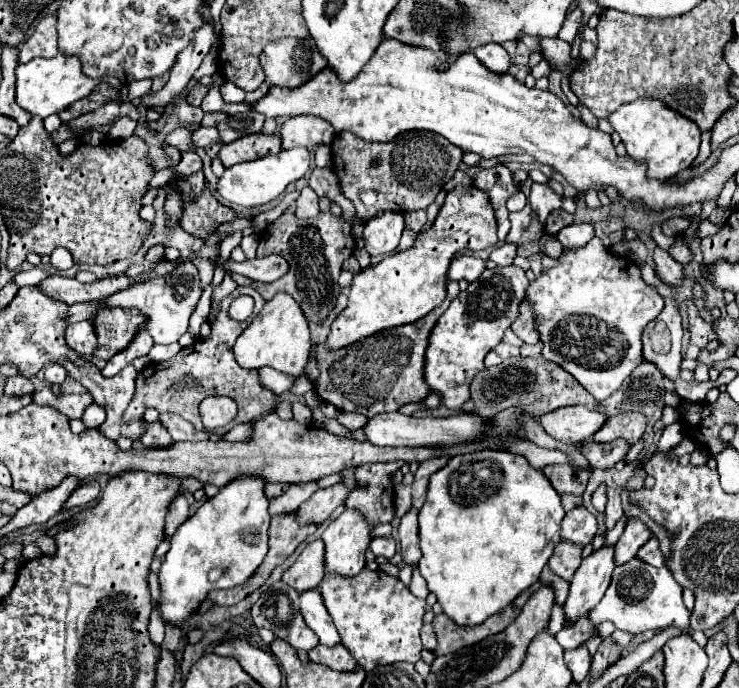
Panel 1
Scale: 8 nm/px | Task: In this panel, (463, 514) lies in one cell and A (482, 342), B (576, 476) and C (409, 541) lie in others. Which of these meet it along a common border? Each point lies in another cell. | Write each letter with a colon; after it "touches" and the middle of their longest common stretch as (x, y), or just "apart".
A: apart
B: touches (550, 482)
C: touches (418, 537)

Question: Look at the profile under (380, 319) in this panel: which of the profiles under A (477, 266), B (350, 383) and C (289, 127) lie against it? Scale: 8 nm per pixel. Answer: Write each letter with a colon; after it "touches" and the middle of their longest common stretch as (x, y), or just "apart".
A: touches (451, 261)
B: touches (382, 330)
C: apart

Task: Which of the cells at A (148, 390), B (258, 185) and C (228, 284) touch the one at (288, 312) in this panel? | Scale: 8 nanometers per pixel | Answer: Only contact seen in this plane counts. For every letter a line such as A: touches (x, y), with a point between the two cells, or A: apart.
A: touches (234, 354)
B: apart
C: apart

